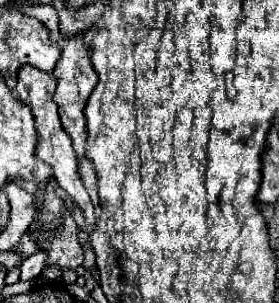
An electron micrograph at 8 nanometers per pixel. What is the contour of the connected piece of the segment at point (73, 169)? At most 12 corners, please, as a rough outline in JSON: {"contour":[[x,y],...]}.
{"contour":[[20,66],[16,94],[32,108],[38,156],[82,208],[86,240],[94,206],[78,174],[78,156],[52,96],[56,78]]}

